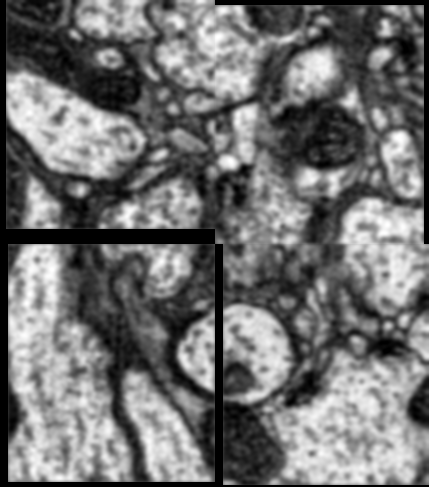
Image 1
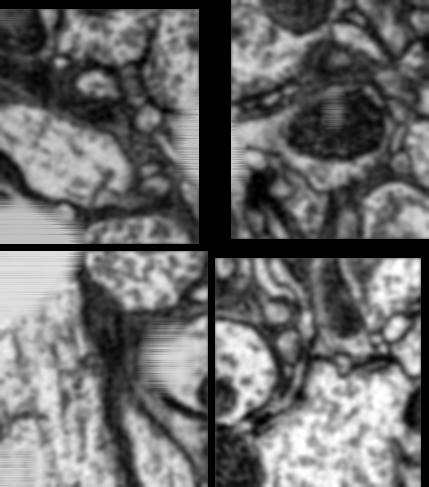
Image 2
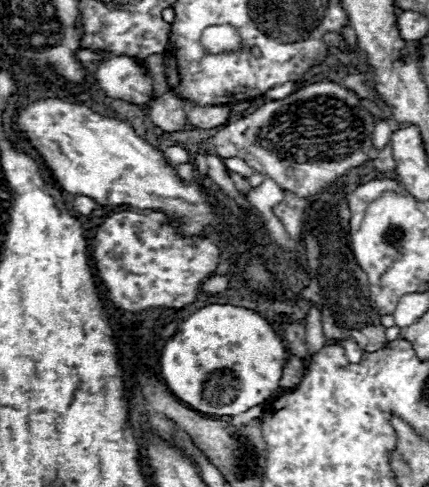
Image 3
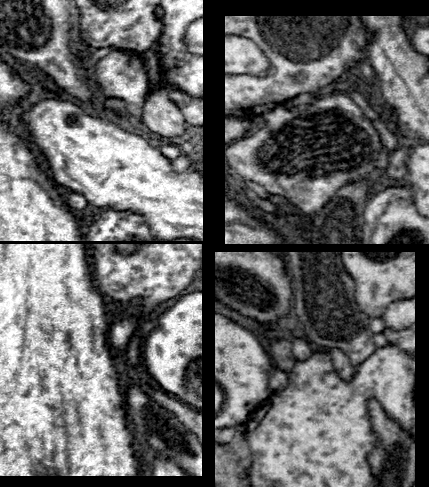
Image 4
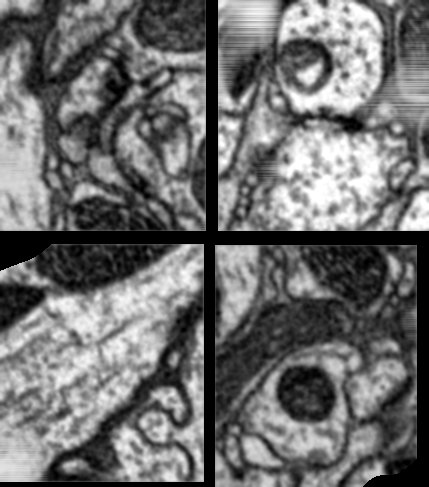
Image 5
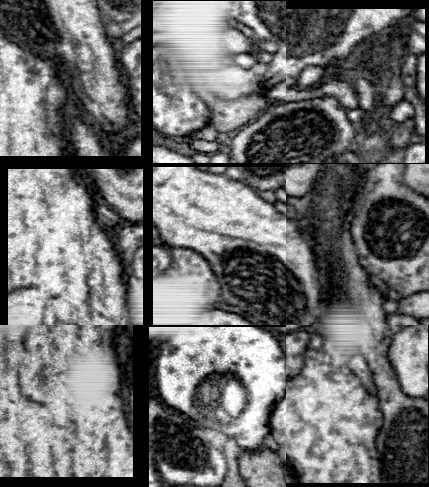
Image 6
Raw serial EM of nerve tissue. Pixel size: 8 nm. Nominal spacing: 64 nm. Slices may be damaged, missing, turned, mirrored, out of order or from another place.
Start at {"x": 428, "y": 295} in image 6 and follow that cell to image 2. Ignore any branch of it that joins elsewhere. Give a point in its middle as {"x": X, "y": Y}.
{"x": 393, "y": 332}

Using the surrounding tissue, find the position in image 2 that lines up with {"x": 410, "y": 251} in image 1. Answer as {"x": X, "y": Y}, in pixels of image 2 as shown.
{"x": 394, "y": 267}

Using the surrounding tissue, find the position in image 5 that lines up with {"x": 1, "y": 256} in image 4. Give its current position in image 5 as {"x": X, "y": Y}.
{"x": 80, "y": 322}

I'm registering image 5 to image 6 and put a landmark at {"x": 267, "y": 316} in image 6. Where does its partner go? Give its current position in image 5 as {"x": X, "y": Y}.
{"x": 395, "y": 60}

